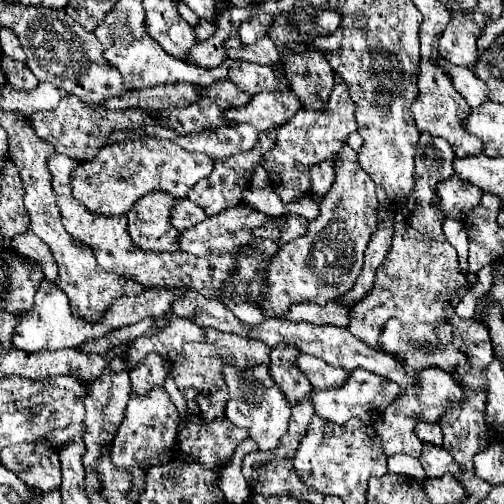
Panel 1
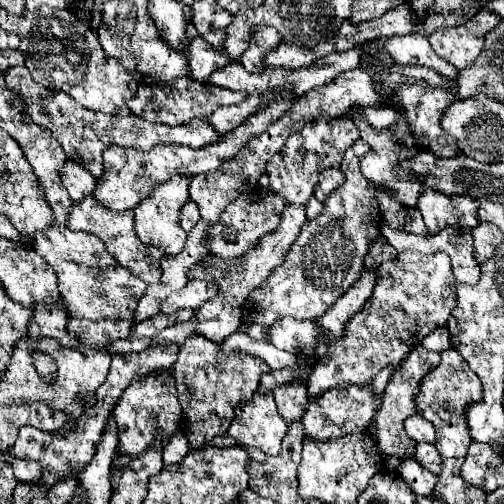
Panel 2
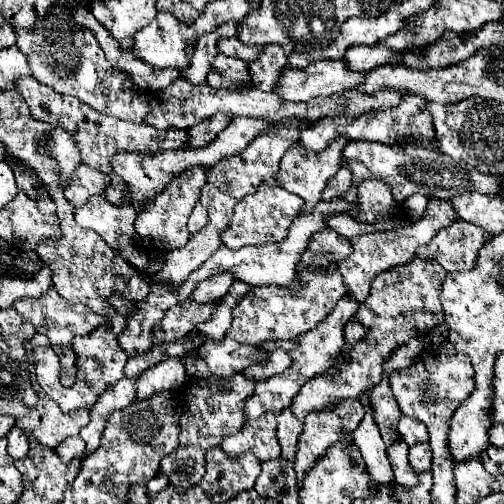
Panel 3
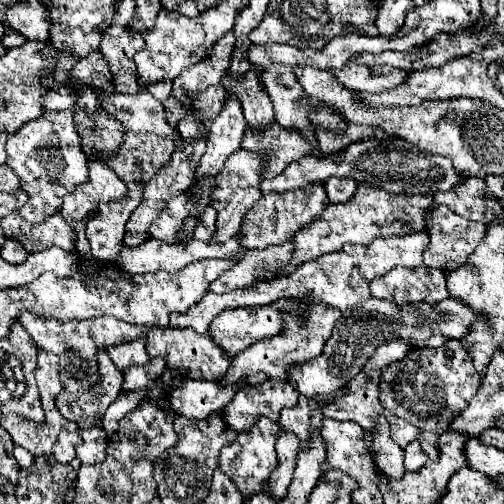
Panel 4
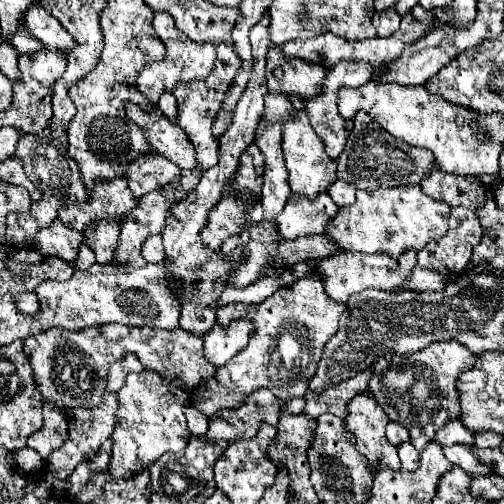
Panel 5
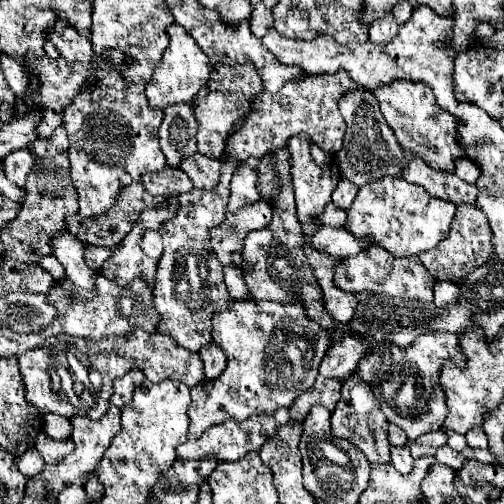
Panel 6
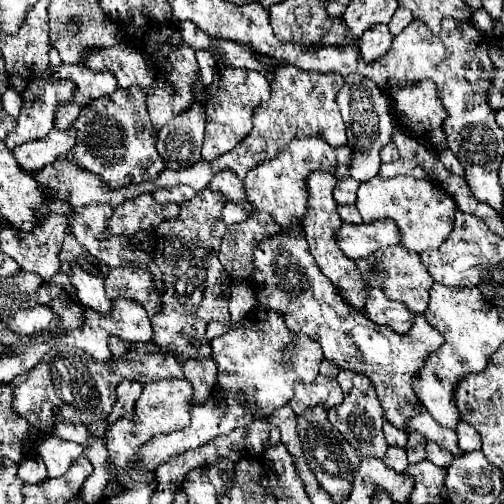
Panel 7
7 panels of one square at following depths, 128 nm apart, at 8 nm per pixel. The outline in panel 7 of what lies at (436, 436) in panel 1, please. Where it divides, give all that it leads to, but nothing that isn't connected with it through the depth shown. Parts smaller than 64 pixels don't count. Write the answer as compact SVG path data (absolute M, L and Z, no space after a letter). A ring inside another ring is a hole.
M388 420L384 422L384 436L390 446L398 446L398 448L404 448L406 440L408 440L408 434L404 430L398 430L396 426L388 424Z

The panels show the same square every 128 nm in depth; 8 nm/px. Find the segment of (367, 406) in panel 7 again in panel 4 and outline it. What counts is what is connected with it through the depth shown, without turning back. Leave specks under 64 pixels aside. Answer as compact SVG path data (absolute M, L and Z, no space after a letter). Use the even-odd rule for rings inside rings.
M384 416L376 418L374 430L372 430L372 446L374 446L374 464L376 468L394 480L400 480L404 476L404 450L394 444L390 438L390 424Z

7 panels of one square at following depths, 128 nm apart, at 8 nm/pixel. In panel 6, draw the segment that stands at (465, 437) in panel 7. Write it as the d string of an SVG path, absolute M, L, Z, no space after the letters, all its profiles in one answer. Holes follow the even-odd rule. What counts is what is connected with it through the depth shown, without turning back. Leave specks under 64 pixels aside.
M472 428L472 432L466 434L466 442L470 448L486 448L488 446L488 440L486 440L486 434L482 428Z

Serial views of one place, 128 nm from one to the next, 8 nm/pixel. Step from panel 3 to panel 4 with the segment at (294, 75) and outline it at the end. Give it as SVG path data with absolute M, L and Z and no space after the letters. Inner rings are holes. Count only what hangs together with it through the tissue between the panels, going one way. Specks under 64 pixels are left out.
M346 64L342 70L330 70L344 86L360 90L360 92L386 92L388 88L398 88L408 80L410 72L392 68L392 66L378 66L366 68L358 64Z

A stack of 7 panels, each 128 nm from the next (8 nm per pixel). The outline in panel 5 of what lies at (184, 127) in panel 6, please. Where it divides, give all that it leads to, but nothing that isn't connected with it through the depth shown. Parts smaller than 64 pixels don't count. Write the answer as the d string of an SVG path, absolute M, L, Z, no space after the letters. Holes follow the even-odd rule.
M164 94L164 96L160 98L160 102L158 102L158 108L164 112L164 116L166 116L168 120L172 120L172 124L180 126L178 120L176 120L176 112L178 112L178 108L176 108L176 98L174 98L172 94Z

